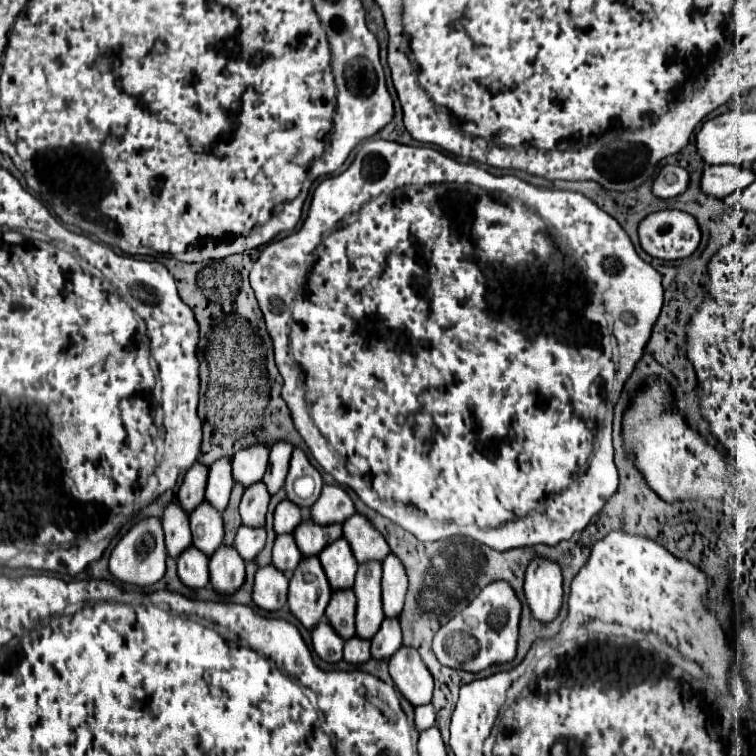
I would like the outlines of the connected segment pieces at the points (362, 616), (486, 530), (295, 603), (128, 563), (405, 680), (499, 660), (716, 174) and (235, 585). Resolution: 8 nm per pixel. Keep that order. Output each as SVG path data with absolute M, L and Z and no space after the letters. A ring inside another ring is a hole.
M363 563L357 569L353 593L357 597L357 613L355 613L355 635L361 639L373 639L383 623L381 609L381 563Z
M371 139L361 145L355 159L343 173L327 177L317 185L303 225L289 237L273 241L261 251L249 273L249 281L263 313L267 333L273 343L279 343L277 351L273 347L273 355L283 377L283 389L287 389L291 381L291 397L283 395L283 399L291 411L293 425L305 439L311 455L325 473L329 473L337 483L353 489L367 507L401 525L419 541L439 541L461 535L497 551L535 547L541 543L553 547L571 539L573 533L583 531L601 511L605 501L617 491L619 479L613 463L611 411L621 395L621 381L629 379L637 361L643 357L643 349L663 305L663 287L659 271L637 255L621 225L585 195L537 187L517 179L515 175L497 177L473 163L459 163L431 147L411 147L395 141ZM545 233L555 233L555 243ZM585 281L595 283L603 295L601 301L593 299L593 289ZM289 367L293 373L291 379Z
M317 557L301 559L299 567L289 579L289 609L293 617L305 627L313 629L331 599L331 587Z
M143 519L113 549L111 559L109 559L109 571L121 583L145 587L145 585L157 583L163 577L165 557L167 557L167 549L165 549L165 541L163 541L161 521L159 519Z
M401 647L389 659L389 675L395 687L413 707L431 703L433 679L427 667L423 667L423 661L419 659L419 653L415 649Z
M509 583L487 585L459 615L449 619L433 639L433 653L441 665L479 673L491 665L503 665L515 659L521 603Z
M715 165L705 167L701 175L701 191L713 199L725 199L727 195L751 185L755 175L749 167L737 165Z
M221 545L209 559L209 581L219 595L233 595L245 581L245 563L233 547Z

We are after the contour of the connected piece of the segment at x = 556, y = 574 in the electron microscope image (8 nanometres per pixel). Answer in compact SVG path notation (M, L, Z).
M533 559L525 573L523 591L531 617L539 623L551 623L563 603L563 577L557 563Z

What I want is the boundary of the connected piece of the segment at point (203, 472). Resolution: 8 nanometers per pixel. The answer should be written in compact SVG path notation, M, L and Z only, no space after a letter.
M195 463L187 471L187 475L183 479L183 485L181 485L179 493L177 493L179 505L181 505L181 509L185 513L191 513L203 501L203 487L207 483L207 473L209 473L209 469L205 465L201 465L201 463Z

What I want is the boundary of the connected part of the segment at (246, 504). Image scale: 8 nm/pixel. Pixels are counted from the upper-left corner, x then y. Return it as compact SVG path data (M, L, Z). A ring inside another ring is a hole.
M263 483L251 485L241 499L239 505L239 515L241 515L241 525L245 527L263 527L265 525L265 513L267 513L269 497L267 491L263 491Z

